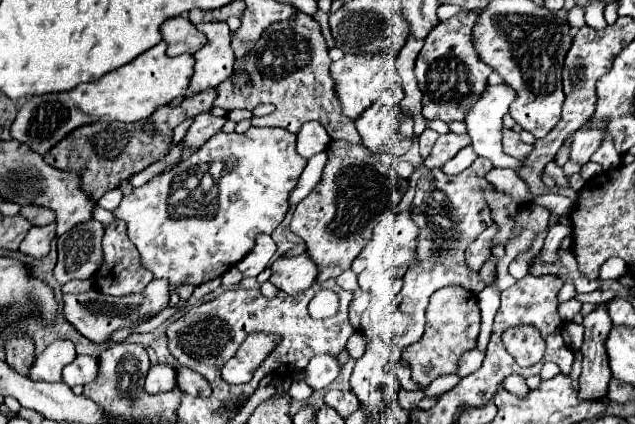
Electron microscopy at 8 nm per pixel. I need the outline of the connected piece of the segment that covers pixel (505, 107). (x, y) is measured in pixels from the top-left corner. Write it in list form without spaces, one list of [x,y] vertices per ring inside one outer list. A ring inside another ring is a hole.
[[[493,85],[483,91],[481,99],[465,115],[465,127],[473,141],[473,151],[493,161],[493,167],[519,169],[521,165],[501,149],[503,117],[509,111],[513,99],[515,93],[511,93],[511,89],[507,89],[505,85]]]

